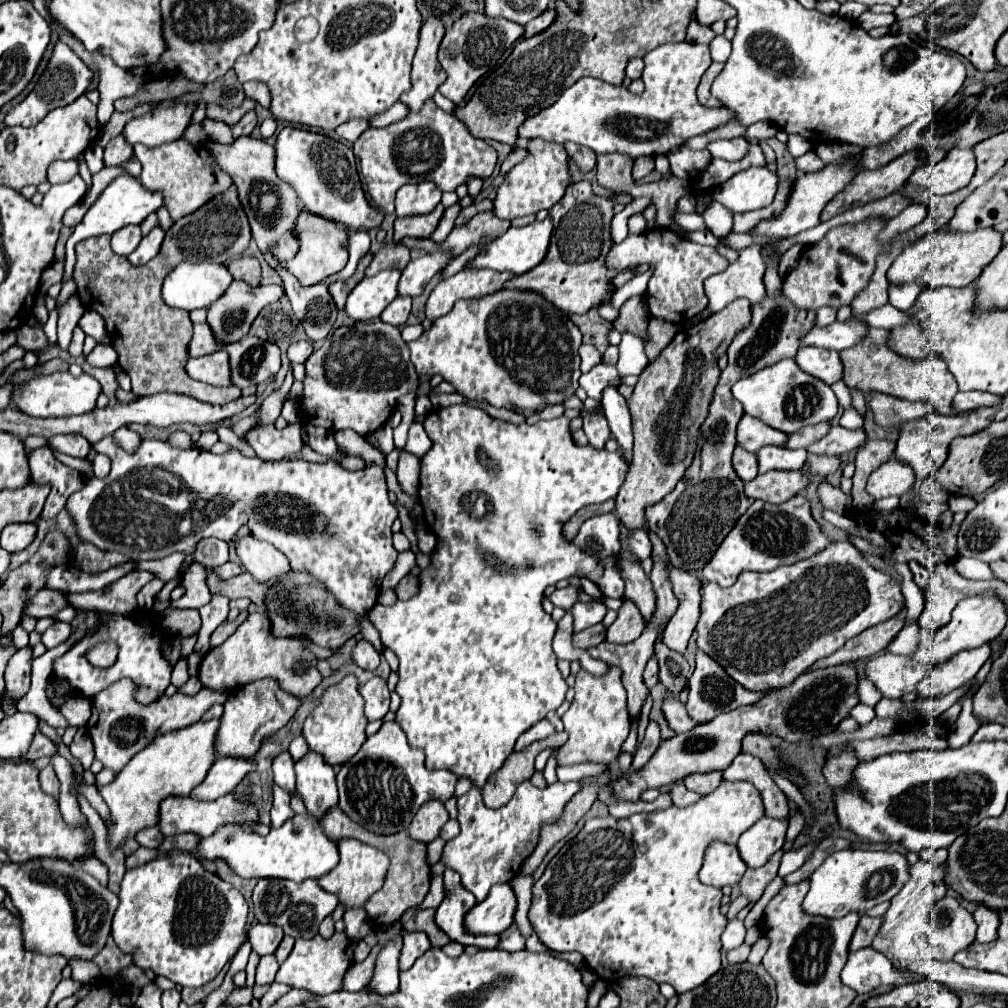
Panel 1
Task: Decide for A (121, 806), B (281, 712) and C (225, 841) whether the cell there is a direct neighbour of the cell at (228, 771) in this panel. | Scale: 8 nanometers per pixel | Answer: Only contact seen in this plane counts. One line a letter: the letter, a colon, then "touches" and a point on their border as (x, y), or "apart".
A: touches (203, 779)
B: touches (233, 756)
C: apart

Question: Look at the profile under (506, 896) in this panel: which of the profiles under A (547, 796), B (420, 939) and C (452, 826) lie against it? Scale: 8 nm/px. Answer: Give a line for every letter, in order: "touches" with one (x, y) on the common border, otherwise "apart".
A: touches (490, 890)
B: apart
C: apart

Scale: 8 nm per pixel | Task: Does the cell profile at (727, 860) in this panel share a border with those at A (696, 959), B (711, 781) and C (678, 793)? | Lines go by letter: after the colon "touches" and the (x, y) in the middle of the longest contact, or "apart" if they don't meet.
A: touches (703, 859)
B: apart
C: apart

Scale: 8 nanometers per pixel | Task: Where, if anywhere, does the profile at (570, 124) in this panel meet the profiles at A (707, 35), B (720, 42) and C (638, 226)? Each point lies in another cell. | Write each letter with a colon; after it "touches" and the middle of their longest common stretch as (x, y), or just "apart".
A: touches (696, 43)
B: touches (710, 53)
C: apart

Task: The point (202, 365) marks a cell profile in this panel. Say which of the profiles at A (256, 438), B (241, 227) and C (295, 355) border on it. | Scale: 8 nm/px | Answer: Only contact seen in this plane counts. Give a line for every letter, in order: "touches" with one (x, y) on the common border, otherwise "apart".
A: apart
B: touches (200, 380)
C: apart

